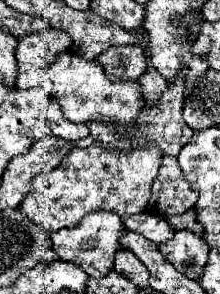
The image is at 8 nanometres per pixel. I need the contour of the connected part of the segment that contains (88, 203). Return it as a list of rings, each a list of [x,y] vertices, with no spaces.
[[[92,143],[88,149],[72,147],[56,169],[32,179],[32,189],[18,209],[46,233],[78,225],[84,215],[92,211],[112,211],[120,217],[142,213],[148,205],[150,187],[158,175],[160,161],[162,151],[152,145],[132,151],[106,151],[98,143]]]

